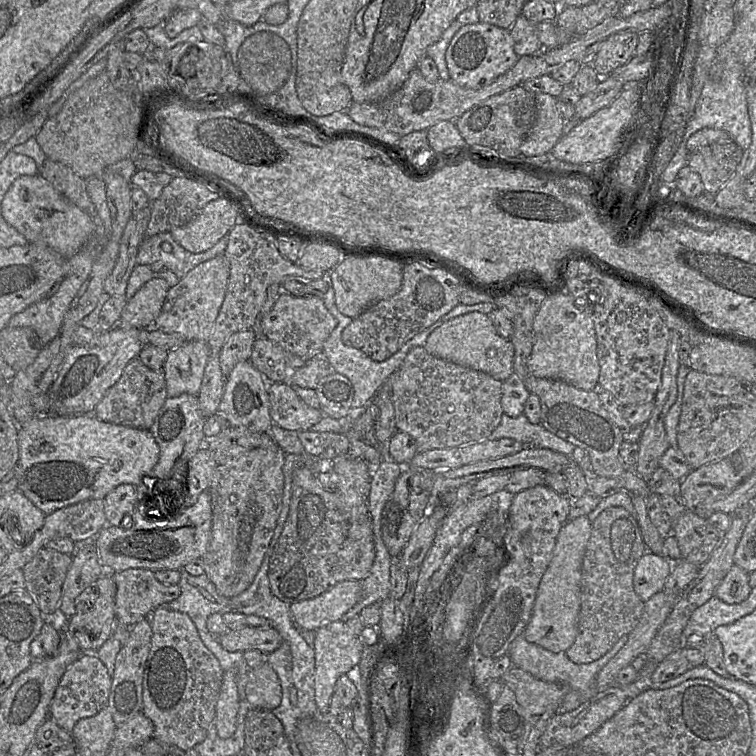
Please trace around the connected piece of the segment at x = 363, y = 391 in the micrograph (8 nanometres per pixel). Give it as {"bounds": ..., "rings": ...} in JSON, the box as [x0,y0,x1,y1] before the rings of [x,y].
{"bounds":[322,287,495,410],"rings":[[[329,287],[329,289],[325,292],[322,297],[323,302],[328,309],[328,311],[335,317],[337,320],[337,326],[331,332],[328,339],[324,343],[323,355],[326,357],[328,362],[330,363],[334,372],[342,374],[346,376],[352,383],[354,390],[354,398],[352,401],[353,410],[364,410],[370,404],[370,402],[375,398],[380,389],[388,382],[388,379],[401,367],[404,362],[406,356],[409,352],[418,347],[424,347],[427,338],[441,325],[450,321],[451,319],[458,317],[460,315],[464,315],[470,312],[480,312],[488,315],[491,313],[495,306],[491,303],[478,303],[474,305],[463,305],[458,304],[451,311],[441,317],[436,323],[422,331],[421,333],[414,336],[408,342],[406,342],[395,354],[393,354],[390,358],[386,359],[382,362],[377,362],[368,357],[361,350],[354,348],[352,346],[346,345],[342,340],[342,333],[344,329],[352,322],[352,318],[347,317],[339,312],[336,307],[335,299],[334,299],[334,291]]]}

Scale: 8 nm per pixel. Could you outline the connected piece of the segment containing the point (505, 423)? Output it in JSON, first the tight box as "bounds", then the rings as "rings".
{"bounds":[488,414,576,456],"rings":[[[524,414],[515,418],[502,415],[499,425],[488,439],[501,438],[511,438],[523,443],[525,447],[550,449],[567,456],[571,456],[576,448],[573,444],[547,431],[541,424],[532,424]]]}

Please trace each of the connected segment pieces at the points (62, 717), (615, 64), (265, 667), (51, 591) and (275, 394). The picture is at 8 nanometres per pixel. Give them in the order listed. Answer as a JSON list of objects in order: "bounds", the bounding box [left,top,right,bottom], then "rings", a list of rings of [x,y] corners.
[{"bounds":[50,652,112,733],"rings":[[[86,652],[64,672],[50,704],[50,717],[63,730],[72,733],[80,719],[92,717],[106,707],[112,679],[95,653]]]},{"bounds":[591,32,639,77],"rings":[[[619,32],[610,36],[600,47],[591,65],[601,77],[609,76],[635,56],[639,34]]]},{"bounds":[246,661,282,710],"rings":[[[267,661],[252,670],[246,685],[246,701],[251,708],[273,710],[282,699],[282,689],[277,673]]]},{"bounds":[21,547,71,616],"rings":[[[43,547],[21,569],[25,589],[34,597],[44,616],[58,609],[71,562],[71,555]]]},{"bounds":[268,382,324,432],"rings":[[[269,382],[268,395],[271,419],[281,428],[298,432],[309,430],[324,416],[320,409],[303,402],[285,382]]]}]

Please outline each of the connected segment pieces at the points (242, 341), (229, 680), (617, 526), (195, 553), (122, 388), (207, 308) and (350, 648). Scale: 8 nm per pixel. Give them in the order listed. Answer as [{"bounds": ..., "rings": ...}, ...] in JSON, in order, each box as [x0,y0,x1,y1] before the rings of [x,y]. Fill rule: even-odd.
[{"bounds":[219,329,256,376],"rings":[[[254,329],[236,332],[227,339],[219,354],[224,375],[228,376],[239,362],[249,361],[256,339]]]},{"bounds":[214,671,239,739],"rings":[[[224,671],[214,719],[217,735],[220,738],[228,739],[234,734],[238,708],[239,695],[236,684],[236,671]]]},{"bounds":[565,506,651,664],"rings":[[[614,506],[603,511],[592,523],[591,535],[586,547],[581,568],[581,605],[578,634],[573,645],[565,651],[576,664],[590,663],[605,655],[617,641],[632,632],[644,609],[644,602],[635,593],[633,575],[640,558],[651,553],[643,540],[638,520],[625,508]]]},{"bounds":[96,490,212,572],"rings":[[[205,490],[197,501],[174,518],[165,518],[156,510],[157,506],[166,506],[166,501],[152,501],[151,494],[143,501],[136,499],[132,511],[132,526],[105,525],[96,541],[99,559],[109,572],[120,572],[131,568],[157,570],[181,570],[189,562],[202,558],[205,554],[212,525],[212,507],[210,495]]]},{"bounds":[92,357,167,429],"rings":[[[137,357],[127,364],[121,377],[107,390],[92,414],[104,422],[150,429],[167,397],[163,369],[150,369]]]},{"bounds":[150,254,229,342],"rings":[[[223,254],[189,271],[178,284],[169,289],[161,312],[150,329],[179,333],[187,341],[208,342],[225,298],[229,272],[229,264]]]},{"bounds":[312,621,363,712],"rings":[[[334,621],[315,631],[312,648],[315,653],[315,702],[319,710],[327,712],[337,680],[358,665],[363,642],[360,637],[348,630],[344,622]]]}]

